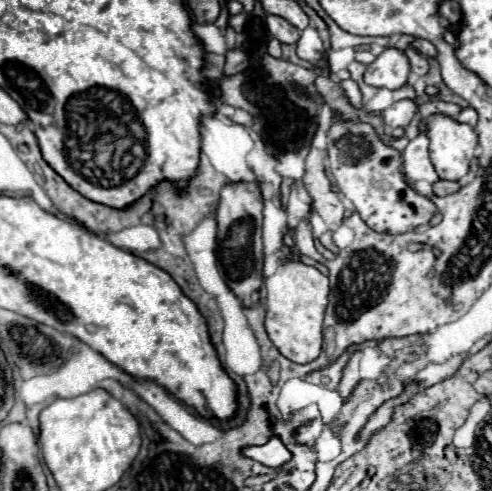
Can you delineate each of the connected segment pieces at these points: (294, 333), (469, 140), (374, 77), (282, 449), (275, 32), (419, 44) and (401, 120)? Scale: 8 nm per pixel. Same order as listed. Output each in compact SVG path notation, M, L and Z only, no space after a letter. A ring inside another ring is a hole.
M282 256L278 260L276 272L266 278L266 332L272 344L284 354L288 360L306 364L318 358L322 350L322 320L328 306L328 276L324 276L318 268L306 266L298 260Z
M432 114L424 128L430 138L430 160L438 176L442 180L460 180L476 156L476 132L446 114Z
M386 48L370 66L366 66L364 82L374 88L396 90L406 84L410 74L410 62L404 52L396 48Z
M270 436L268 442L262 446L242 448L242 456L252 458L264 466L270 466L270 468L282 468L292 458L290 450L282 444L282 440L278 436Z
M266 14L266 26L268 26L268 32L284 44L296 44L296 40L300 38L300 30L280 16Z
M416 38L414 40L414 44L412 44L412 48L414 50L418 50L422 56L426 56L426 58L436 58L436 48L434 48L434 44L430 44L428 40L422 40L422 38Z
M400 100L388 106L382 114L384 124L388 128L406 128L416 114L416 102L414 100Z

